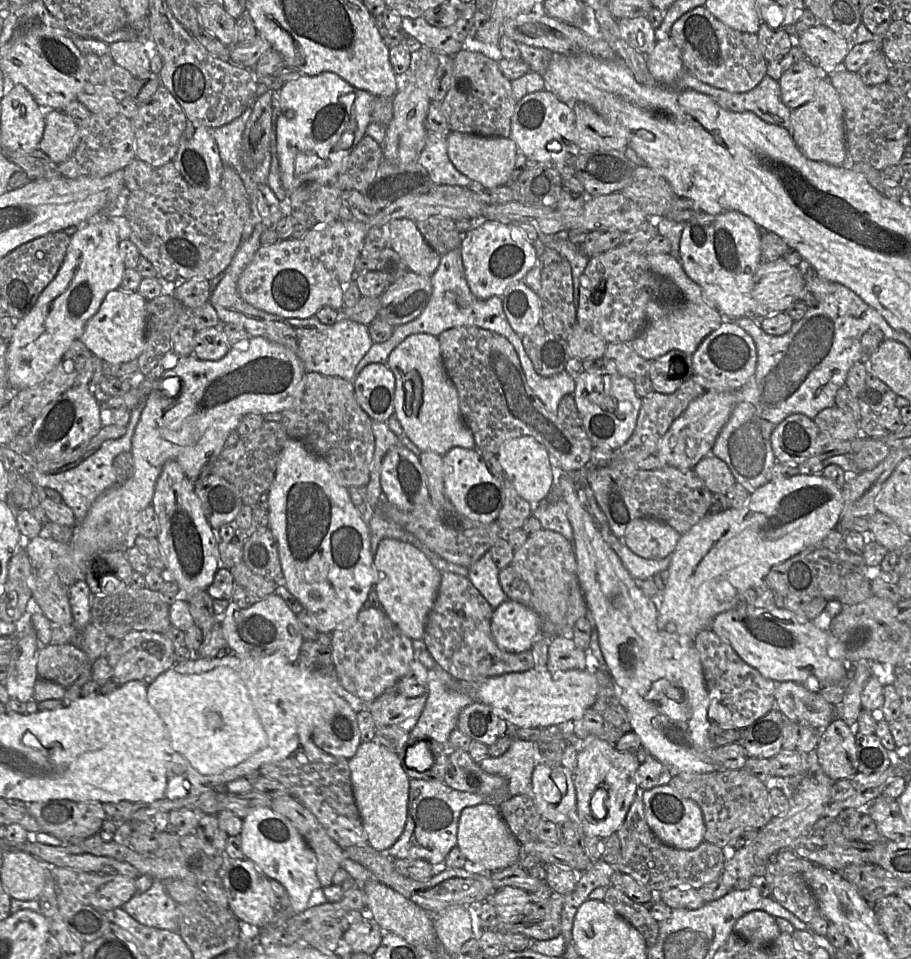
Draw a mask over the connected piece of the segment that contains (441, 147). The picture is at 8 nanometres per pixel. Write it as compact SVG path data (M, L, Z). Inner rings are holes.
M429 133L416 162L427 171L434 185L460 186L475 192L485 189L461 174L451 163L447 152L447 137Z

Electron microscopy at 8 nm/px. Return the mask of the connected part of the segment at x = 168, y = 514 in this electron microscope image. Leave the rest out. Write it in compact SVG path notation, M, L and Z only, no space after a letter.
M169 460L163 465L151 504L157 516L157 539L166 559L166 571L180 589L179 599L185 600L194 591L206 591L217 570L222 568L218 543L194 491L194 484L178 462Z

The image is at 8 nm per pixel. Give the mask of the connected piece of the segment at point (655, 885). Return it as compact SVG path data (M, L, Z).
M637 788L635 799L626 818L617 830L621 843L620 857L615 866L617 871L631 876L638 883L656 894L674 887L700 889L718 879L728 859L728 852L730 853L731 851L706 841L703 841L697 848L692 850L676 849L662 843L646 821L642 797L643 791Z

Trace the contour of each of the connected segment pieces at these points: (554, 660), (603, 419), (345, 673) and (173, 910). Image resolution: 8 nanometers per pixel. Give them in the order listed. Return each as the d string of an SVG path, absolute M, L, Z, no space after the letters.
M563 635L549 640L547 671L587 670L585 652L577 647L572 638Z
M615 367L579 373L576 377L573 398L582 421L582 428L594 447L602 446L616 450L632 436L642 399L635 393L633 380L620 374Z
M377 608L361 610L352 624L334 630L330 648L340 684L364 704L373 702L386 689L404 677L409 670L410 663L415 660L412 639L407 637L382 609Z
M154 879L150 889L134 894L122 908L142 925L178 932L177 905L166 892L165 881Z

